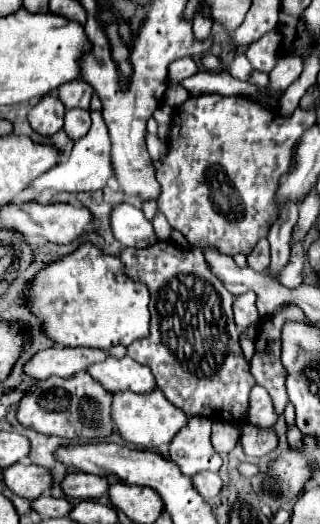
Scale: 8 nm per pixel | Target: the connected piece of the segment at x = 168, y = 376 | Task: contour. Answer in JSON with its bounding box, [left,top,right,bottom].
[123,241,277,457]

